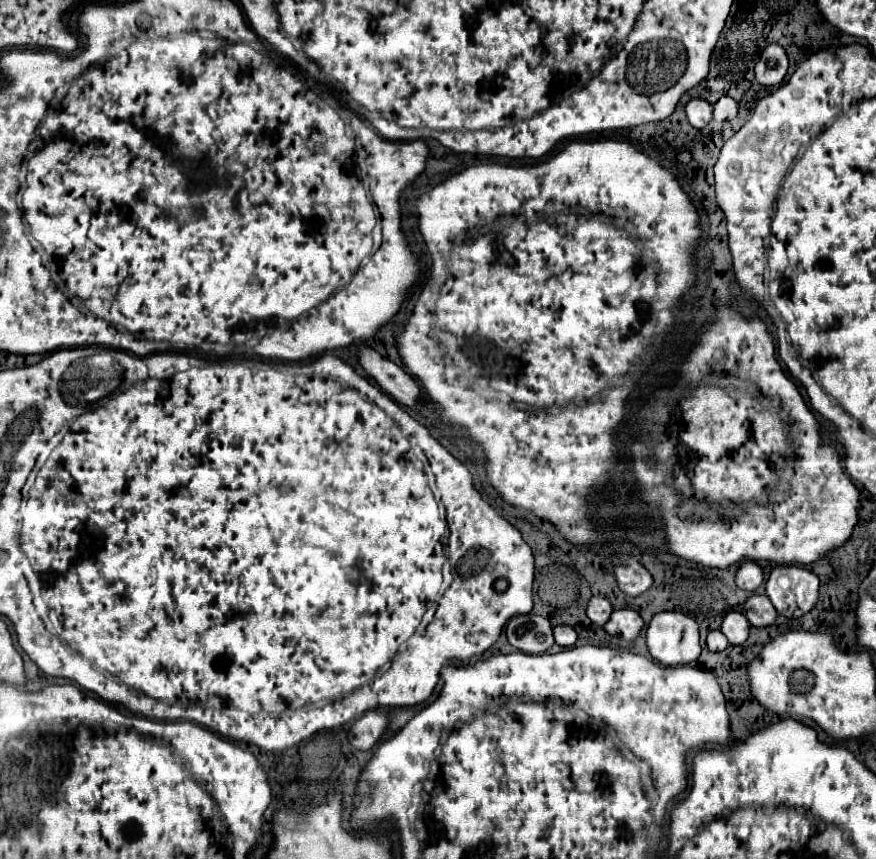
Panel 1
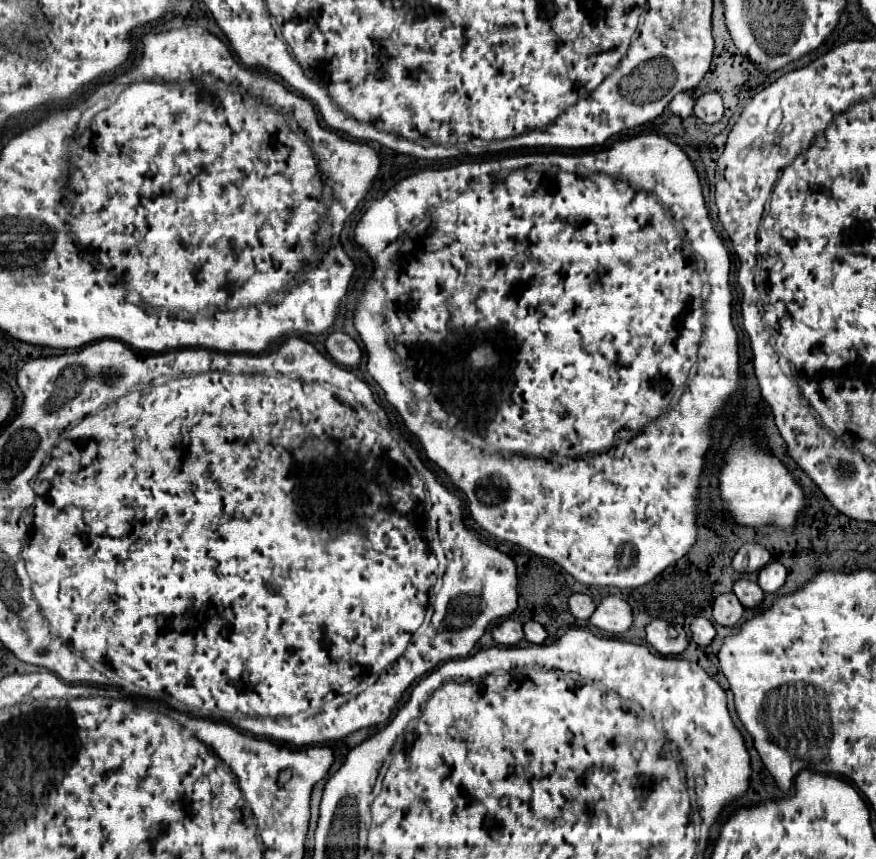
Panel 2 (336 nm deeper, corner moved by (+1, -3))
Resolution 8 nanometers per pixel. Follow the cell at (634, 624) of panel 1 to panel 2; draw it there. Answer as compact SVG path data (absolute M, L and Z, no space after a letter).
M606 596L590 616L590 622L600 630L624 634L632 626L632 608L618 596Z

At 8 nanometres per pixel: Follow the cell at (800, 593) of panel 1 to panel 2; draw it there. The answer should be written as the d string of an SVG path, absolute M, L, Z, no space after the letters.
M772 562L772 564L768 564L768 566L764 566L764 568L760 570L760 574L758 574L758 584L760 584L760 588L762 588L766 594L774 594L774 592L778 592L778 590L784 586L786 576L788 576L786 568L784 568L780 562Z

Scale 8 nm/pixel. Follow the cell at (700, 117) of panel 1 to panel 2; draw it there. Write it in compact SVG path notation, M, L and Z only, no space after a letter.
M686 92L676 94L674 100L670 102L670 110L672 110L676 116L682 116L682 118L692 116L692 110L694 110L694 100L692 100L692 96L688 96Z

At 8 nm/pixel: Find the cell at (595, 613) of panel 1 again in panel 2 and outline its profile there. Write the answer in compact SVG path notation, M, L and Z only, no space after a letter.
M572 594L568 604L570 604L572 616L580 618L580 620L588 620L592 616L592 612L596 610L596 602L586 594Z

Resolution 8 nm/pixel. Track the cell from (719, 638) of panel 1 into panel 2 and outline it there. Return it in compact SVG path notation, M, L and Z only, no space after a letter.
M694 618L694 622L690 624L690 630L692 630L692 640L698 646L710 646L710 642L716 636L714 624L710 620L706 620L706 618Z

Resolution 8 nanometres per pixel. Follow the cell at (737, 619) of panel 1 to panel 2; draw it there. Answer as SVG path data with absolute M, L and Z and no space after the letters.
M722 594L714 602L714 620L724 628L734 628L744 616L744 608L736 594Z

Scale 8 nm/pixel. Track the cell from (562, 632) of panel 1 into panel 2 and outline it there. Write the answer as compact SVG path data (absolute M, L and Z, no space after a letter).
M526 622L524 624L524 638L532 644L544 644L548 638L548 632L538 622Z

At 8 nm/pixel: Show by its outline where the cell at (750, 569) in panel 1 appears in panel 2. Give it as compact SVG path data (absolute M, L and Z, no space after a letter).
M744 544L732 558L732 568L740 574L754 574L770 560L770 552L758 544Z

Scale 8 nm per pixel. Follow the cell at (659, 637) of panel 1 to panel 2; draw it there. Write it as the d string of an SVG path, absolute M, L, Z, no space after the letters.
M660 618L652 620L646 626L646 642L662 656L678 656L688 648L688 638L684 628Z

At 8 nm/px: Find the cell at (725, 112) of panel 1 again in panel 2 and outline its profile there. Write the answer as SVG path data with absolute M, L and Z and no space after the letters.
M712 92L712 94L702 94L702 96L696 100L694 114L696 114L696 118L700 118L700 120L706 122L706 124L716 124L716 122L720 122L722 116L724 116L724 104L722 104L720 94L716 94L716 92Z

